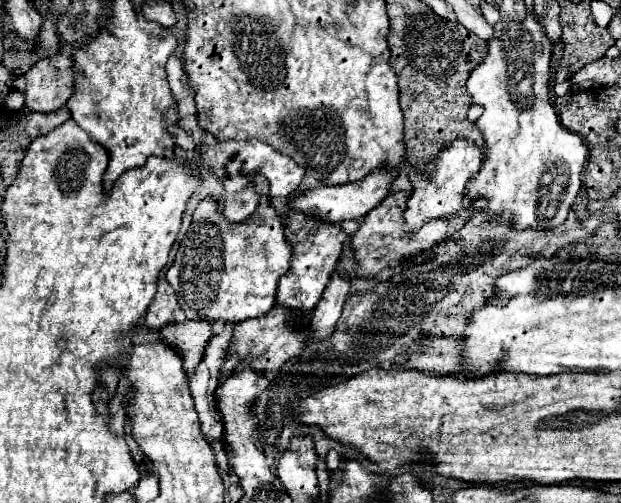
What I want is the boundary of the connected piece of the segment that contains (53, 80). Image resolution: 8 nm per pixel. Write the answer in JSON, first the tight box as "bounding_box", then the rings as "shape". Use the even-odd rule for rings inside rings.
{"bounding_box":[26,55,72,111],"shape":[[[64,55],[40,59],[26,73],[26,81],[26,107],[56,111],[72,95],[72,59]]]}

